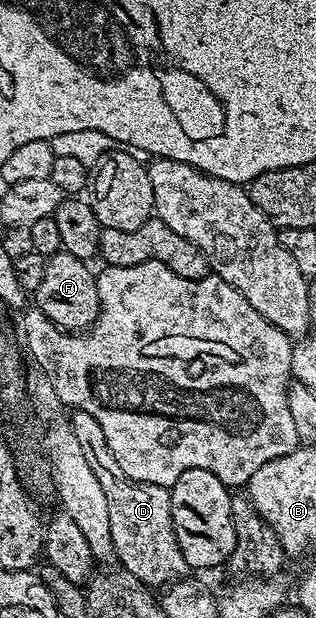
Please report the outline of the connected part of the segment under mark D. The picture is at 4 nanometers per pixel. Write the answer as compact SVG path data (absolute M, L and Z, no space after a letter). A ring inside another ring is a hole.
M74 412L71 424L75 439L79 439L79 447L83 447L87 464L91 466L91 471L95 471L95 479L99 479L103 487L103 495L107 495L107 515L111 515L111 543L120 568L131 571L135 579L150 587L165 587L182 580L186 576L187 566L171 519L170 490L151 483L132 481L123 475L119 463L115 463L115 455L111 455L107 447L107 439L103 439L103 427L99 427L91 415Z

